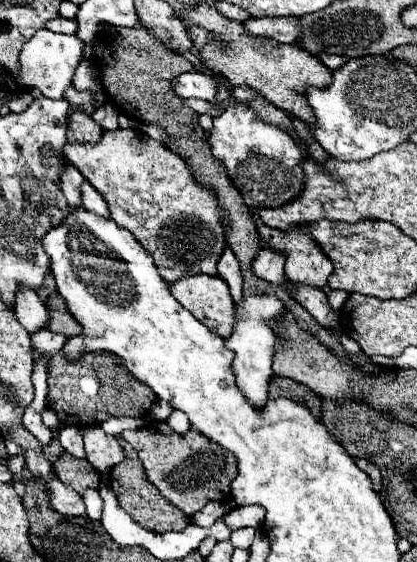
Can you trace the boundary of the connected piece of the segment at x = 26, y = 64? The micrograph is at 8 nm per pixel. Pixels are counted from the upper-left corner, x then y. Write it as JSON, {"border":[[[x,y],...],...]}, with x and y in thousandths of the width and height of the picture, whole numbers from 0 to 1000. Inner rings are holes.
{"border":[[[96,52],[82,69],[72,69],[58,80],[58,91],[48,94],[48,133],[38,137],[43,151],[96,158],[101,169],[144,176],[153,173],[153,162],[173,151],[177,126],[187,112],[197,109],[201,80],[182,62],[125,59],[115,52]]]}

